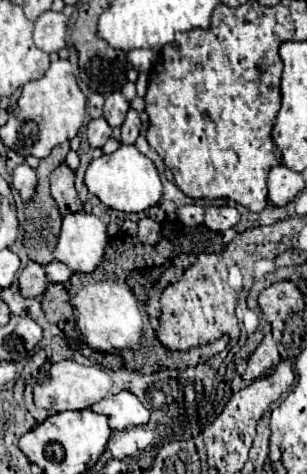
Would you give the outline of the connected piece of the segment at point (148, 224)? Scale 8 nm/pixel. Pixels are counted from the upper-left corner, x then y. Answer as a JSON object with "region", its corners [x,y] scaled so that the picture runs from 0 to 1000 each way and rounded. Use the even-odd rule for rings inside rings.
{"region":[[[459,460],[453,464],[453,494],[446,498],[466,515],[518,515],[518,506],[531,502],[524,498],[524,477],[492,460]]]}

